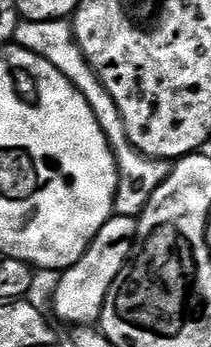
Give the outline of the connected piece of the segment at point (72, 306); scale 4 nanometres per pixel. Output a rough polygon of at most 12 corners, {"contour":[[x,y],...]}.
{"contour":[[112,216],[63,270],[52,309],[96,325],[134,252],[137,218]]}

